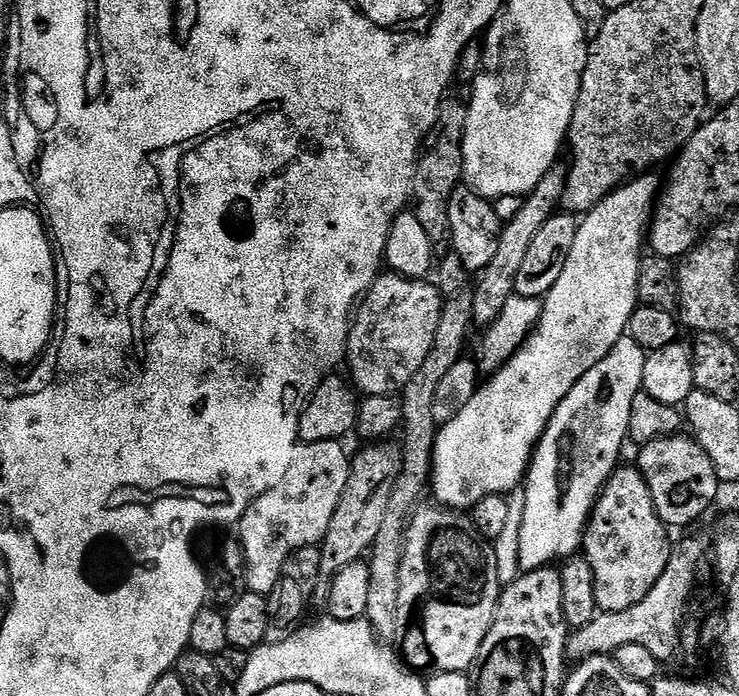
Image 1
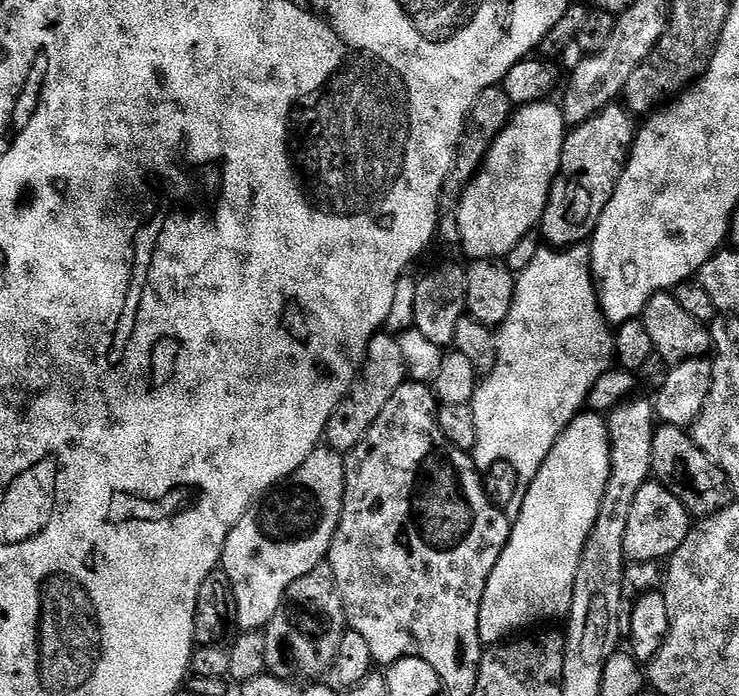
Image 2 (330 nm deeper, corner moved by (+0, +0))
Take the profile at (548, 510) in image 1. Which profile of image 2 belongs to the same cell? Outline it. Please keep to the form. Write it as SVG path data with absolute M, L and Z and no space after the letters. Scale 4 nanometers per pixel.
M581 411L566 426L564 433L556 439L554 446L550 450L550 454L546 458L546 462L536 472L536 476L532 479L531 484L527 485L526 491L523 493L522 499L519 501L520 513L514 516L512 520L512 533L506 542L506 546L502 550L502 558L498 558L498 566L494 566L494 570L490 574L490 582L486 582L486 590L482 594L482 602L480 613L478 614L478 634L480 635L481 645L495 646L501 642L507 641L509 637L519 628L528 628L531 624L536 624L539 620L556 620L567 617L568 612L572 608L572 587L574 586L574 578L578 574L578 562L582 558L582 550L586 546L586 538L590 534L590 530L596 525L598 518L598 510L602 506L602 498L608 489L608 479L610 478L610 466L612 465L612 439L608 436L608 421L603 415L597 414L595 411Z

